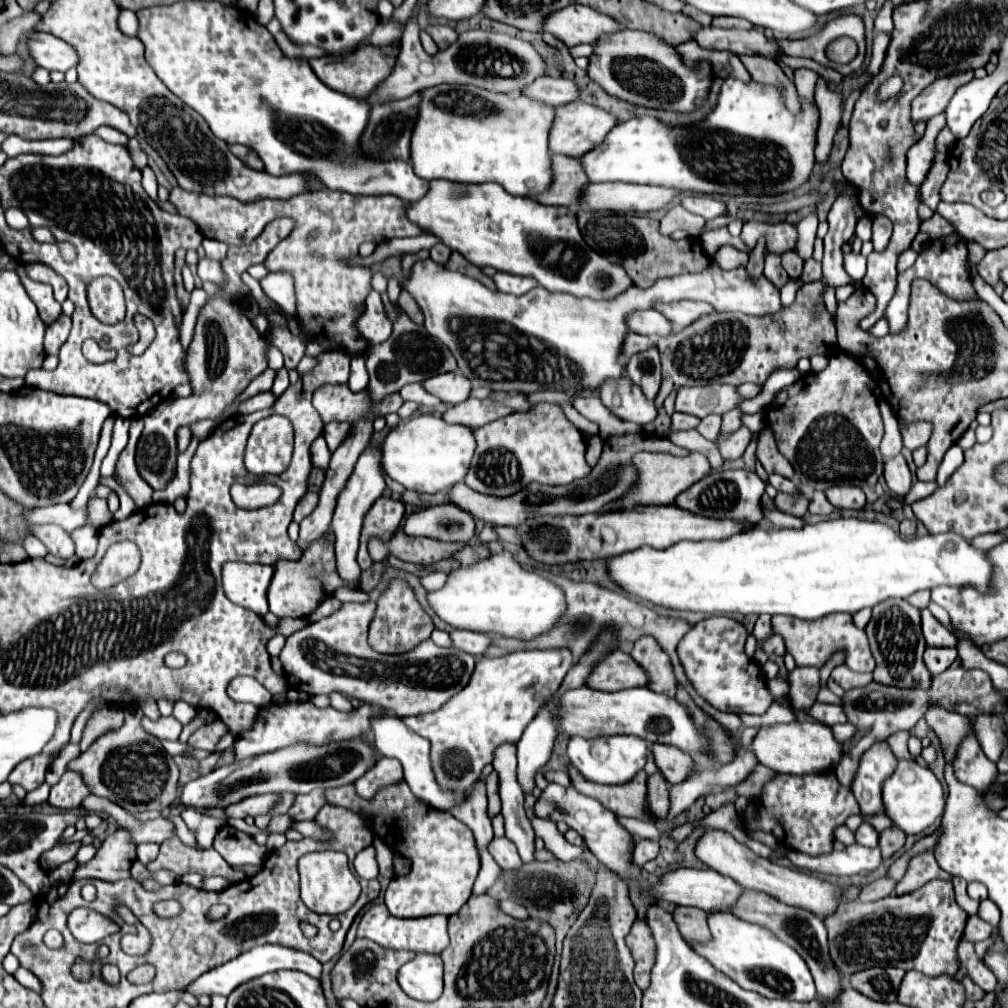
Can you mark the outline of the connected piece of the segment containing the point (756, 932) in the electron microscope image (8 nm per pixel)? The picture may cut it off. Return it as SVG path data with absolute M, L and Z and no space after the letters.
M721 912L709 914L707 924L711 930L711 940L699 944L691 942L691 948L739 986L753 990L765 998L789 998L797 1002L809 1002L817 998L813 976L805 966L805 960L791 946L785 946L785 942L773 936L767 928Z

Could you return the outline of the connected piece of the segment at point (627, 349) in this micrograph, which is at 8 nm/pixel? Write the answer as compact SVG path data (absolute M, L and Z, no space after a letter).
M629 332L629 334L625 336L625 346L621 348L621 356L623 356L623 360L627 360L627 358L631 358L631 356L637 354L637 352L647 350L651 344L653 344L653 340L651 340L649 336L641 336L641 334Z

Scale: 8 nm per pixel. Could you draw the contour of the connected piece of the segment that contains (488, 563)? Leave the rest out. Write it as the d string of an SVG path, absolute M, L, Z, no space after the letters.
M501 552L473 564L461 564L447 574L443 588L427 592L431 610L449 626L499 634L509 638L533 638L551 630L565 612L565 596L553 582L523 570L509 552Z

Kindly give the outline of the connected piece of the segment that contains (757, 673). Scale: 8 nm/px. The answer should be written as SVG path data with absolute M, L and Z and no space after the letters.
M709 616L693 624L677 644L681 666L695 692L717 710L729 710L733 714L763 714L773 702L761 666L745 654L747 636L745 626L737 620Z

